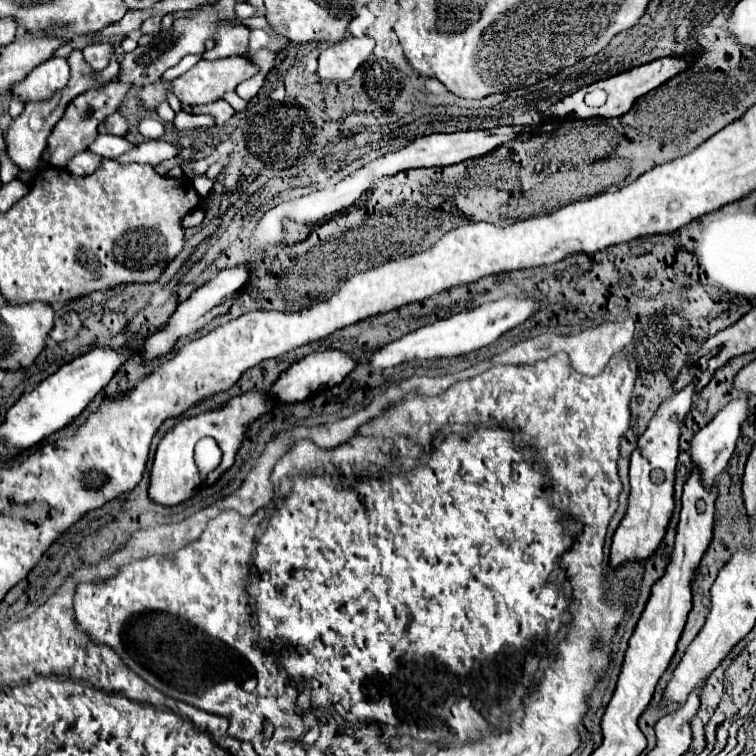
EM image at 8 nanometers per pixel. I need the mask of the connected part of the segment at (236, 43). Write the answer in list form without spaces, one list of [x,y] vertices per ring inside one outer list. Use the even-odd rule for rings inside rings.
[[[222,21],[218,23],[216,35],[214,35],[214,49],[204,51],[206,59],[220,59],[228,55],[244,55],[248,51],[248,39],[250,39],[250,29],[240,23],[228,23]]]

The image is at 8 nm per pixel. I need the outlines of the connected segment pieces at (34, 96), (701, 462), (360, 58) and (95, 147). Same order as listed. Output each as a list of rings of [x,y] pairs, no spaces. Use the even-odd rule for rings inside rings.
[[[52,57],[32,69],[28,77],[22,81],[16,81],[10,91],[14,97],[18,97],[22,103],[36,103],[50,99],[56,91],[64,89],[70,81],[70,67],[62,57]]]
[[[740,395],[738,399],[730,401],[730,405],[726,405],[726,409],[722,409],[722,413],[718,413],[714,417],[714,421],[710,421],[710,425],[706,425],[702,431],[698,431],[690,443],[690,459],[692,459],[692,467],[696,467],[702,475],[702,485],[710,491],[714,487],[716,477],[724,471],[734,447],[736,447],[736,439],[740,435],[740,427],[742,421],[748,417],[748,395]]]
[[[346,37],[330,45],[318,57],[318,75],[326,81],[348,81],[374,49],[370,37]]]
[[[98,135],[98,139],[88,147],[88,151],[106,157],[106,159],[114,159],[122,153],[126,153],[128,149],[132,149],[134,145],[128,143],[124,137],[114,137],[114,135]]]

